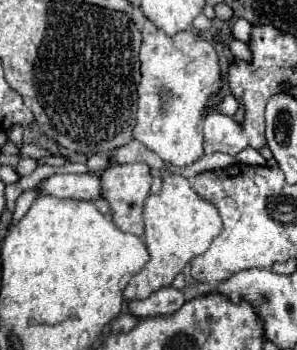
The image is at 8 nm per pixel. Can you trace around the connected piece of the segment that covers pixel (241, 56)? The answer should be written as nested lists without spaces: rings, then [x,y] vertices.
[[[239,40],[229,42],[229,50],[235,56],[235,60],[243,60],[243,62],[251,62],[253,60],[253,54],[251,54],[249,46],[243,44],[243,42],[239,42]]]

